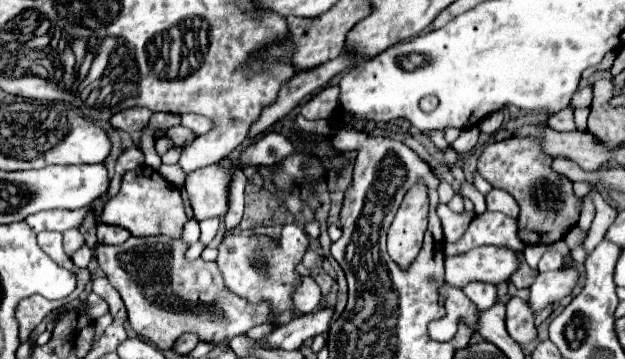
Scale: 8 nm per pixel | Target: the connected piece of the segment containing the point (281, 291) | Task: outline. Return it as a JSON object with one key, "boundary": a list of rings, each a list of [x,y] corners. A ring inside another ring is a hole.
{"boundary":[[[286,224],[282,228],[279,243],[276,244],[272,238],[266,235],[228,234],[228,236],[224,236],[224,240],[218,246],[216,264],[224,276],[226,288],[232,290],[234,294],[246,298],[252,304],[268,302],[270,314],[272,314],[270,322],[276,324],[276,318],[286,310],[290,310],[294,316],[302,316],[292,302],[292,294],[296,292],[296,288],[302,282],[302,276],[296,272],[296,266],[302,262],[306,248],[308,248],[308,236],[296,224]],[[254,252],[262,254],[262,256],[260,254],[256,256],[256,263],[260,263],[260,271],[254,270],[254,266],[252,266]]]}

